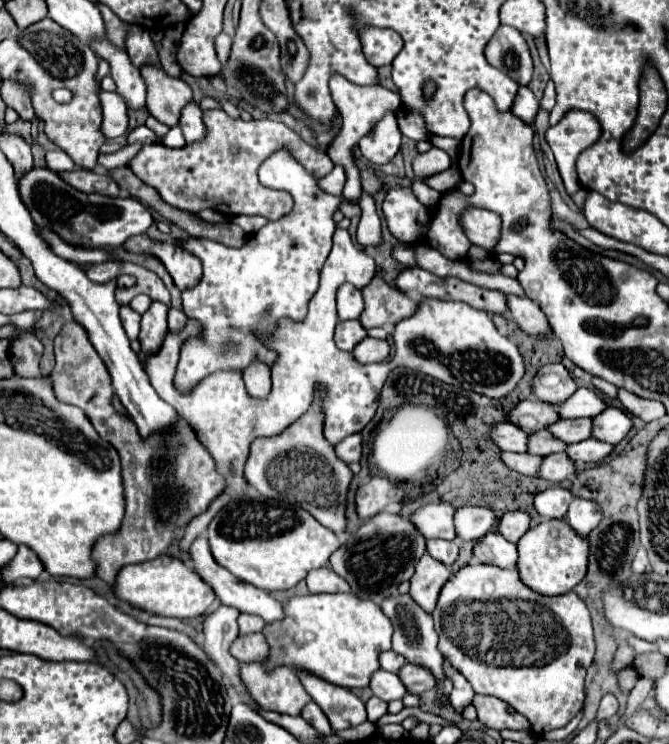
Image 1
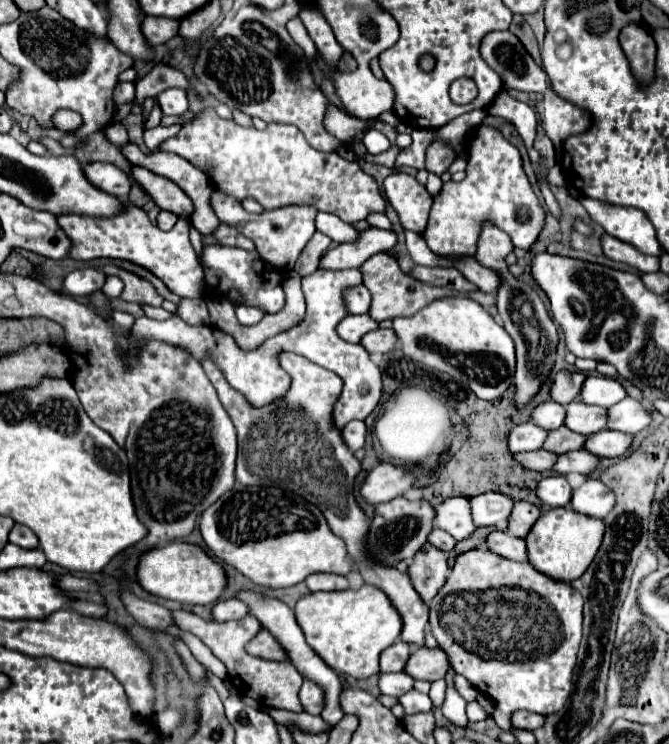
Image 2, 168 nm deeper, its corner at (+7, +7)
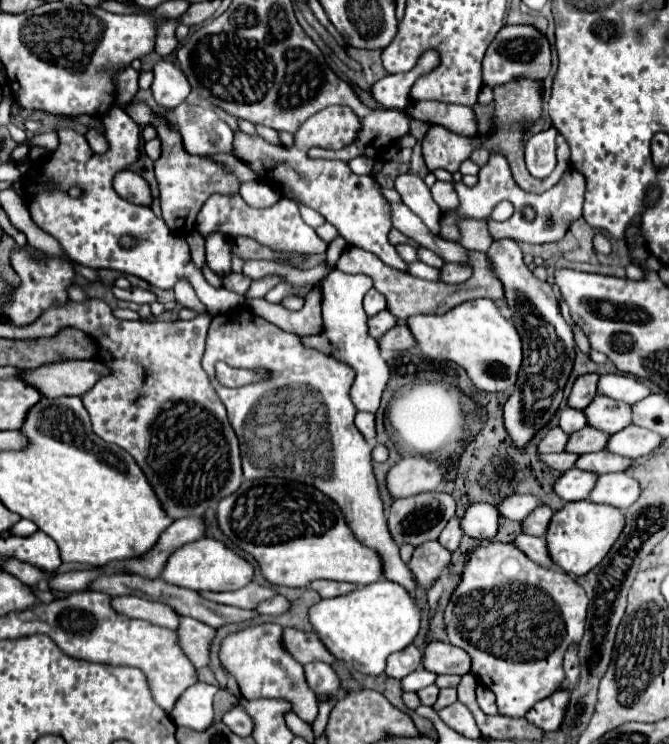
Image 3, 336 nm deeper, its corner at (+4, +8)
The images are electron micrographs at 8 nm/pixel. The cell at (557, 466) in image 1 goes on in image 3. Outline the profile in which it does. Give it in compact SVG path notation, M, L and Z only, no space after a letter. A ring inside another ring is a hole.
M607 450L603 452L593 452L587 456L579 456L579 460L575 462L577 468L583 468L587 472L595 472L599 474L607 474L607 472L623 472L627 470L631 464L631 458L619 456L619 454L611 454Z

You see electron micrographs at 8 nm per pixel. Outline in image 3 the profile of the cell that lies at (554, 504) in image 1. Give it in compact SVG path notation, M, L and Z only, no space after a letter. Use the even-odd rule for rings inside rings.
M571 468L571 470L563 472L563 474L555 480L553 490L555 490L555 494L557 494L563 502L587 500L591 488L595 486L595 480L597 480L597 474Z

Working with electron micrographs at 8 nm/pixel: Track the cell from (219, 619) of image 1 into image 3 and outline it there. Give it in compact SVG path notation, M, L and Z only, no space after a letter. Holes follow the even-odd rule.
M273 596L271 600L263 600L259 608L255 608L259 614L283 614L289 608L289 602L283 596Z

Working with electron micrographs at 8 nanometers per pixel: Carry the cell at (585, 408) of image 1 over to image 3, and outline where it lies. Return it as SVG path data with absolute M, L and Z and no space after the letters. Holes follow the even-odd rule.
M623 374L601 376L599 384L597 384L597 392L603 396L611 396L613 400L619 400L625 404L635 404L651 394L651 390L647 386L643 386L637 378L623 376Z

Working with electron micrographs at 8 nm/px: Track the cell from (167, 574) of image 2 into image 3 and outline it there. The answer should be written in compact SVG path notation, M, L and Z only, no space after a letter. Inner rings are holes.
M199 538L195 542L185 544L183 548L177 548L169 556L161 572L161 580L167 580L167 584L179 584L181 588L191 588L195 592L203 592L203 590L233 592L247 586L251 578L253 578L253 566L247 560L243 560L239 554L229 550L223 542L213 538Z

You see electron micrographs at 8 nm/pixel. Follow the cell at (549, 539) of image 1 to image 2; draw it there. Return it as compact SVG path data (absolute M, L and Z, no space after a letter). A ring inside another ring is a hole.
M572 507L550 509L536 521L536 525L532 527L532 533L526 537L528 561L540 573L546 573L552 579L574 581L588 569L588 565L596 557L598 547L602 545L604 527L606 527L604 519L578 513Z

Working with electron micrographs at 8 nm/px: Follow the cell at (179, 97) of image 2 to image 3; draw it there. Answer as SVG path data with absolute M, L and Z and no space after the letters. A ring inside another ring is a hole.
M169 60L157 62L153 68L153 74L155 74L155 80L151 84L151 92L159 106L163 106L165 110L173 110L181 102L185 102L185 98L191 92L191 86L183 76L183 72L173 62Z

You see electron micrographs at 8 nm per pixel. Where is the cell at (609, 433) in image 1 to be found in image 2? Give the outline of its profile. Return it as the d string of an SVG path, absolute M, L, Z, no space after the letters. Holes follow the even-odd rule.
M626 397L624 401L612 405L608 409L608 429L614 431L624 431L624 433L640 433L652 423L652 413L648 407L632 397Z

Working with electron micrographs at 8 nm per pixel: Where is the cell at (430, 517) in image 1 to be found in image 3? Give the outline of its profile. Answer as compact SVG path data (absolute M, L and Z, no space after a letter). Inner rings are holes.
M471 504L459 518L463 534L479 540L491 540L499 526L499 514L491 504Z

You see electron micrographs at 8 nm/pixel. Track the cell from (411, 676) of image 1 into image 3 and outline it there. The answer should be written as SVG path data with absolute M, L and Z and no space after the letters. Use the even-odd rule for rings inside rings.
M429 642L423 650L423 668L435 674L467 674L471 668L469 654L447 642Z

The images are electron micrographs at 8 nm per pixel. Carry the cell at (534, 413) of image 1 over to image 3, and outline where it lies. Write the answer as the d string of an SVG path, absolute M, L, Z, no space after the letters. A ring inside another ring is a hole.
M563 408L561 414L559 414L559 426L563 428L563 432L571 434L571 432L577 432L577 430L585 428L587 420L585 420L585 414L581 410Z

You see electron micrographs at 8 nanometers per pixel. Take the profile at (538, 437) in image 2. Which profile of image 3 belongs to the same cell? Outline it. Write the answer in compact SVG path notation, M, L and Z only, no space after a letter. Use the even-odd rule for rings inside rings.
M555 426L541 438L541 442L537 444L537 450L539 452L563 452L565 442L567 442L567 434L559 426Z

